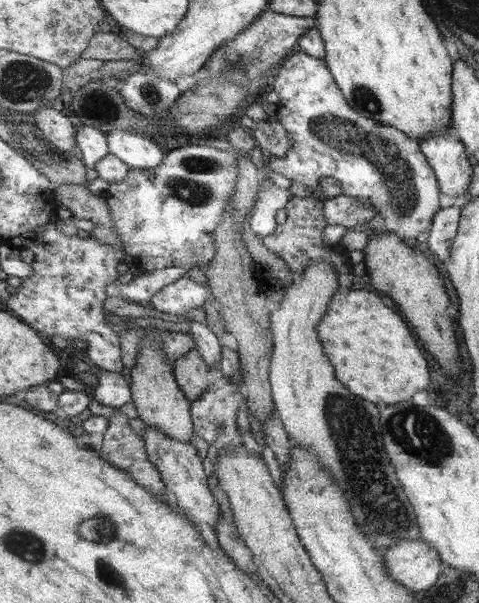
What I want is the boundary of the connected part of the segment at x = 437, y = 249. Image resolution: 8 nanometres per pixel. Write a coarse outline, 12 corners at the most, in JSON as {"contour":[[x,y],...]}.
{"contour":[[441,209],[425,242],[444,261],[458,234],[462,209]]}

